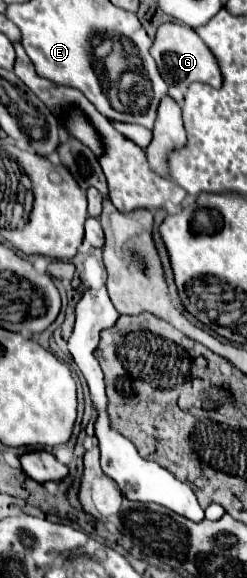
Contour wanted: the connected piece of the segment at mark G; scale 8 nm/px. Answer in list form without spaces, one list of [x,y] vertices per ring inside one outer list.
[[[163,23],[157,29],[157,37],[149,53],[155,59],[157,69],[167,85],[189,87],[191,83],[205,83],[215,89],[219,89],[221,85],[221,73],[215,57],[211,57],[211,51],[207,49],[207,45],[203,45],[201,37],[191,27],[185,27],[179,23]]]

